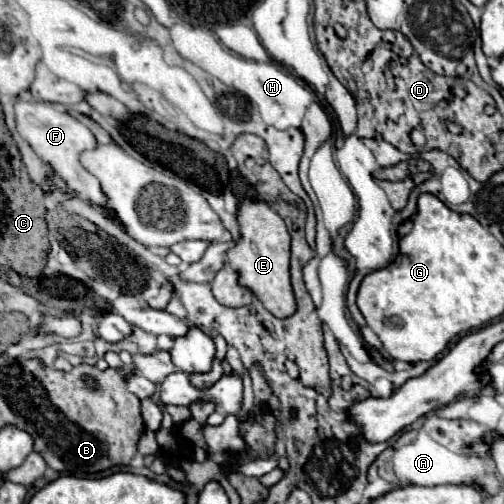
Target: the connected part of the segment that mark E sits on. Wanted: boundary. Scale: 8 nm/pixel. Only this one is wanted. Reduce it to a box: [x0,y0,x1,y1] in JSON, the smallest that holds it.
[226,201,296,317]

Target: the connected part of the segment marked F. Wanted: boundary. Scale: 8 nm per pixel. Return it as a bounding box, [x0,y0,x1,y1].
[16,101,110,215]

